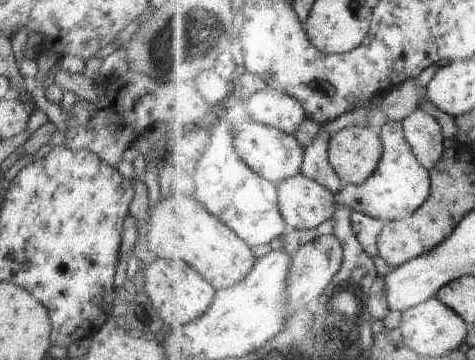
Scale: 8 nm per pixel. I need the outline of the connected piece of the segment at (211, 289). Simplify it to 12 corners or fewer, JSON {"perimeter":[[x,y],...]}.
{"perimeter":[[152,258],[139,281],[167,327],[209,313],[214,285],[187,261]]}

